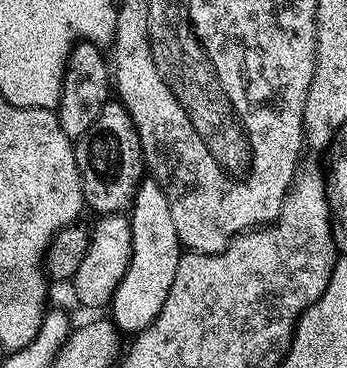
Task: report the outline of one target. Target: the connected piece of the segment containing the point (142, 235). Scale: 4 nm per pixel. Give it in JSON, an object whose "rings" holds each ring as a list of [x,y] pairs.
{"rings":[[[152,178],[142,179],[138,184],[133,207],[128,209],[127,215],[131,226],[131,262],[127,266],[127,274],[123,274],[123,282],[119,282],[113,295],[111,319],[117,325],[118,333],[136,334],[152,322],[159,310],[163,310],[171,282],[175,282],[175,270],[179,270],[183,249],[179,234],[175,234],[175,221],[171,219],[171,206],[167,206],[167,194],[163,194]]]}

